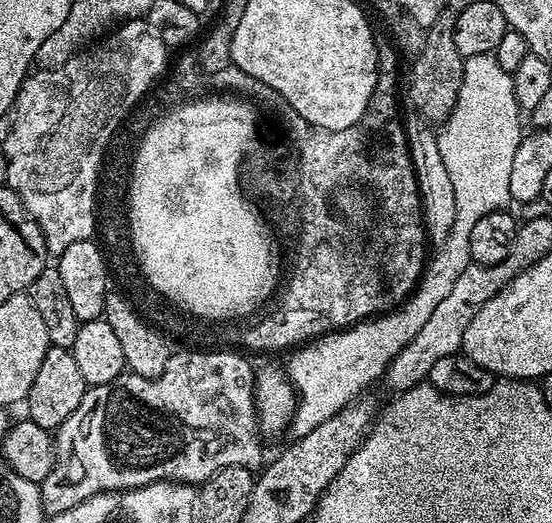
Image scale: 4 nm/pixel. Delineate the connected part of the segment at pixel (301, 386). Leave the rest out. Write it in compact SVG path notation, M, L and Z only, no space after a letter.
M497 53L465 59L464 80L460 84L456 104L437 131L440 156L444 156L448 177L452 179L452 193L456 195L456 220L452 224L452 232L448 240L435 249L438 251L434 259L425 263L422 277L417 279L405 302L346 329L323 334L298 346L290 354L290 363L285 363L284 369L294 386L294 393L298 395L298 406L288 427L291 439L308 436L308 432L324 424L324 420L332 420L336 412L369 391L366 389L385 375L391 360L414 339L420 328L424 328L440 300L452 292L460 272L472 264L469 237L476 222L482 216L505 211L511 205L508 180L516 148L524 137L522 118L524 122L524 114L516 98L513 73L500 68Z

